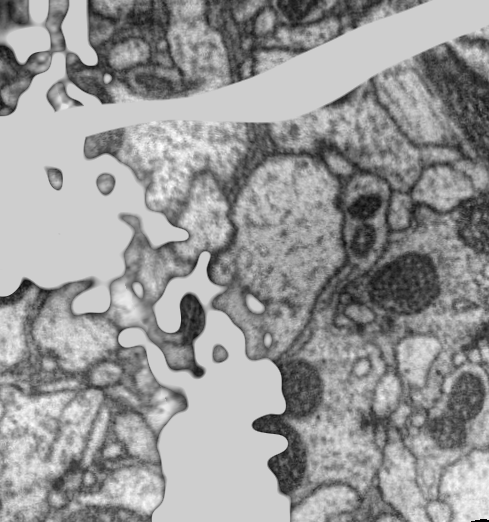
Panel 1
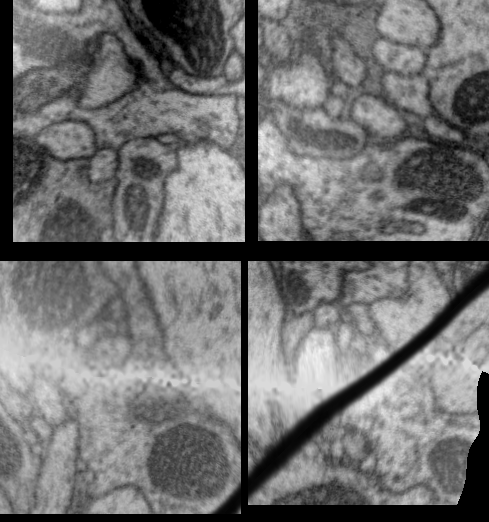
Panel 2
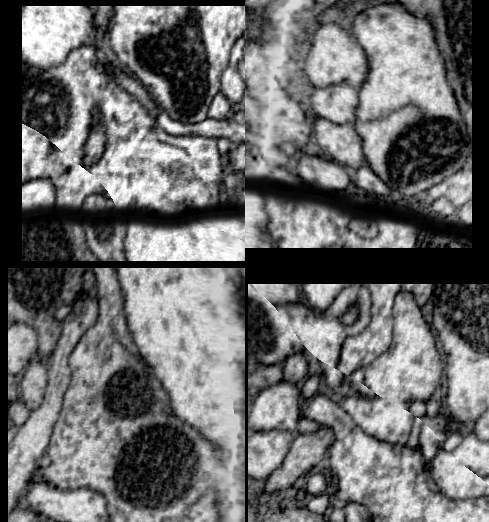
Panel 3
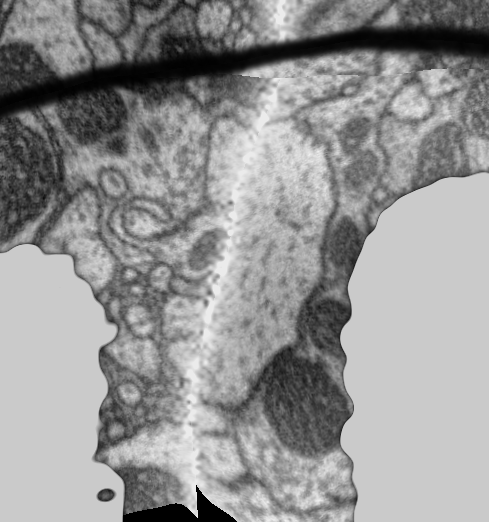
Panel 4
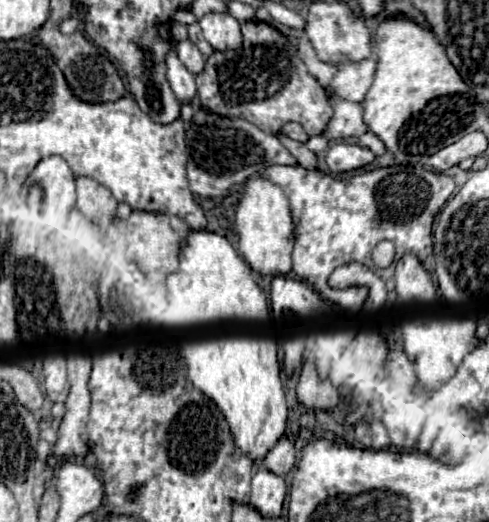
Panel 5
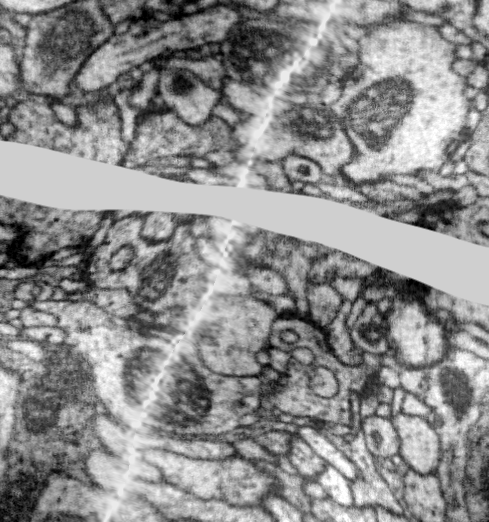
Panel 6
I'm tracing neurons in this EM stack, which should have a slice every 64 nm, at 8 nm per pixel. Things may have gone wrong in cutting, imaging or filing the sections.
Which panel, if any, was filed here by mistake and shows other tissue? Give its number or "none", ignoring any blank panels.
6

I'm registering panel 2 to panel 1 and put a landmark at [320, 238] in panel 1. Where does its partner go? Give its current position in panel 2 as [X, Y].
[181, 202]

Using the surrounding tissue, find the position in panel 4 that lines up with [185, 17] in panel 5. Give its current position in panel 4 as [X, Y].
[245, 0]

